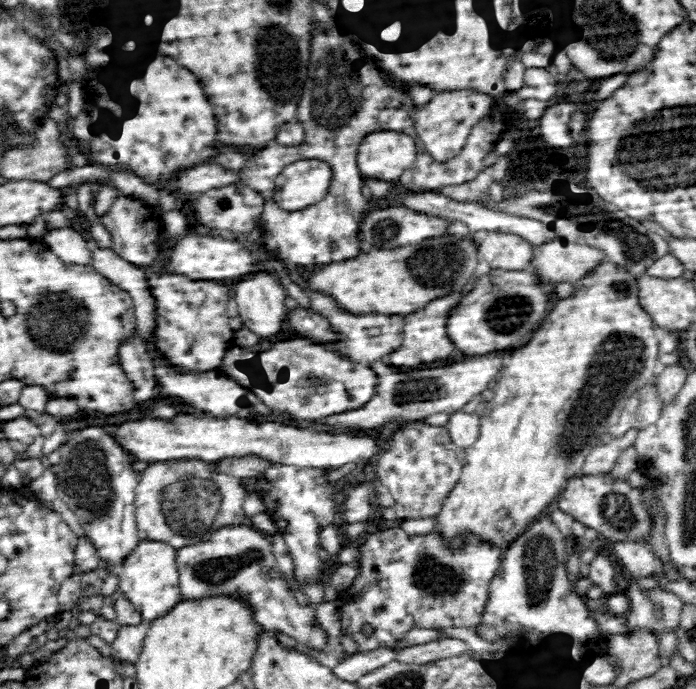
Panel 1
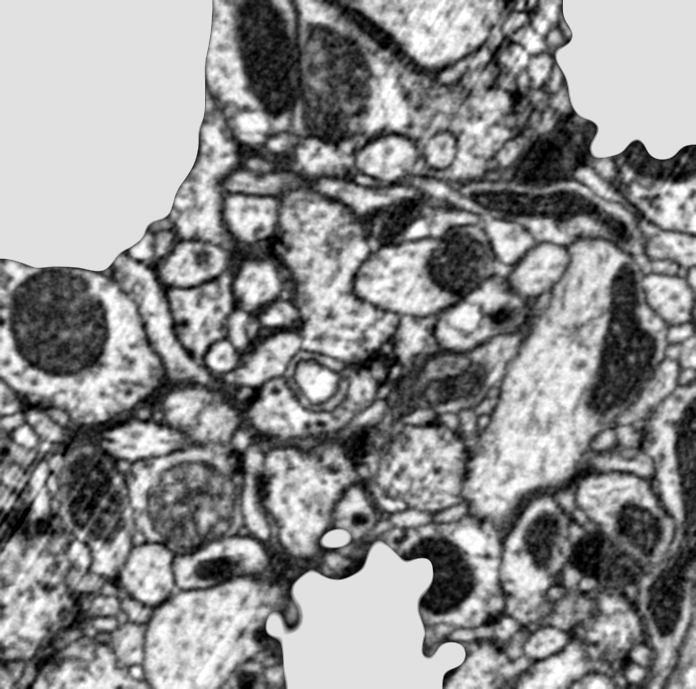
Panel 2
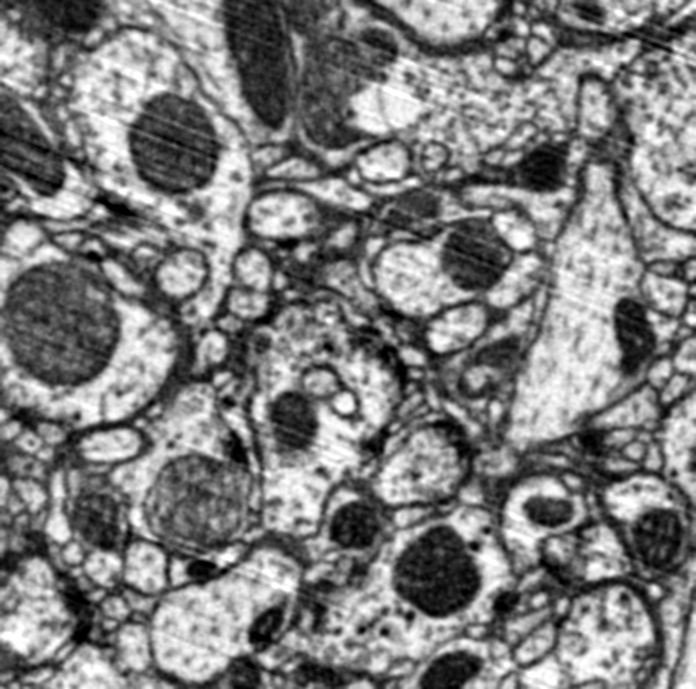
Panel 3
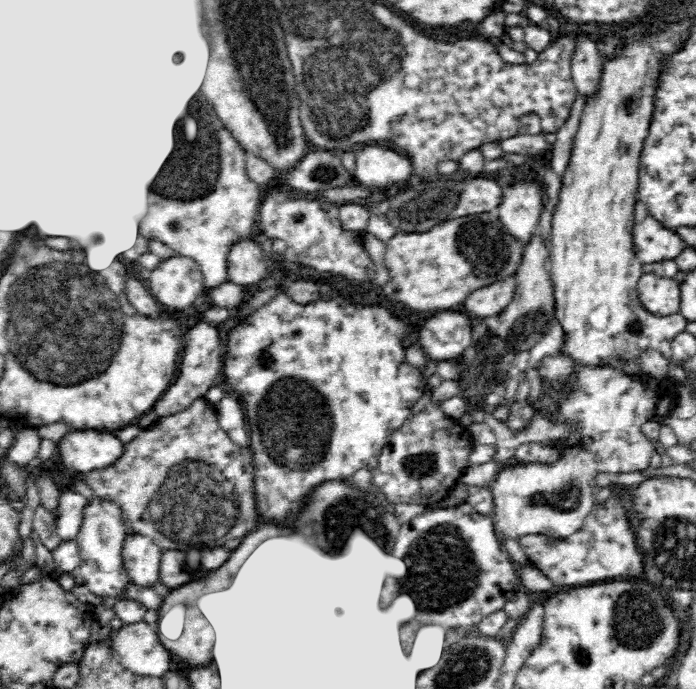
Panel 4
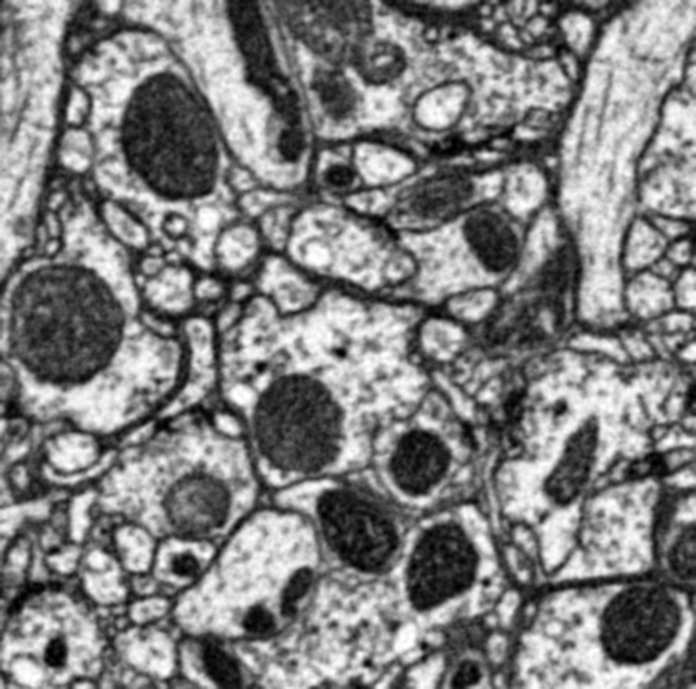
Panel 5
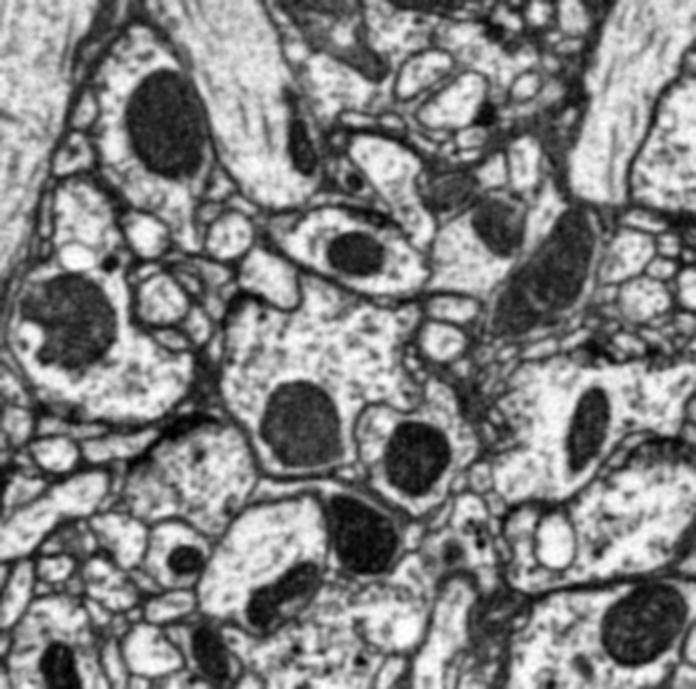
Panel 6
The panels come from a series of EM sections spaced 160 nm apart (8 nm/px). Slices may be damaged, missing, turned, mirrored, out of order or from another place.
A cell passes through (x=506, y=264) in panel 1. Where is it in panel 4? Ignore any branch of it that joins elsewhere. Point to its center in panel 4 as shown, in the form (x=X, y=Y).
(x=519, y=211)

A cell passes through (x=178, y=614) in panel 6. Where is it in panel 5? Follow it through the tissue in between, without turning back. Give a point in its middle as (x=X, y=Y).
(x=141, y=612)

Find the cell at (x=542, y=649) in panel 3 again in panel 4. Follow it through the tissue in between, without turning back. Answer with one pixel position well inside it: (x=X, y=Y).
(x=531, y=634)

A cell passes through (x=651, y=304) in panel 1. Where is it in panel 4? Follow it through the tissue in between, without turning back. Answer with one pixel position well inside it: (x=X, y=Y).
(x=660, y=295)

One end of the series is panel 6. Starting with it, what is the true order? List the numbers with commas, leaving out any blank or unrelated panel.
6, 5, 4, 3, 2, 1

